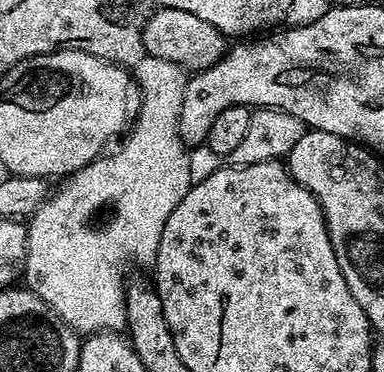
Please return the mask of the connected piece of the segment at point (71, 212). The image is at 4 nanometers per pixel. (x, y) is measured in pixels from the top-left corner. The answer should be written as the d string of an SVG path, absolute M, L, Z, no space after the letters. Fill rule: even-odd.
M159 57L139 60L135 68L135 83L136 86L137 83L141 86L141 112L138 115L136 112L135 122L132 124L133 132L131 127L128 132L129 140L122 145L121 152L110 159L100 160L101 167L105 170L106 191L97 199L89 199L91 171L89 167L84 167L68 176L62 182L65 184L58 191L56 188L28 220L24 286L34 291L53 310L53 314L58 315L66 325L78 333L117 333L126 326L125 297L129 267L152 268L156 264L159 237L163 237L163 225L167 225L167 217L175 213L175 205L183 201L183 197L193 186L188 172L189 151L179 137L179 109L183 106L186 78L183 68L171 61L163 61ZM106 202L114 202L113 212L110 213L113 220L110 224L95 229L92 225L94 216L97 210L104 208Z

